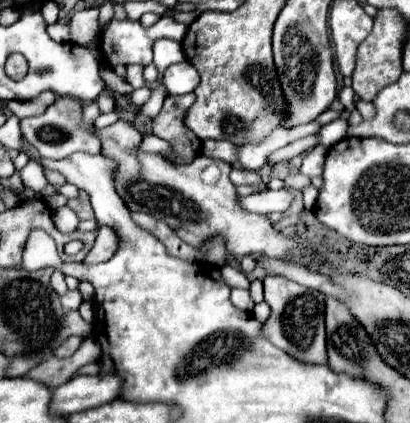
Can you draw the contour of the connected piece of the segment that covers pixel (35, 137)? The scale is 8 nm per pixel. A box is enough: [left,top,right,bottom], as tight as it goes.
[21,96,101,160]

